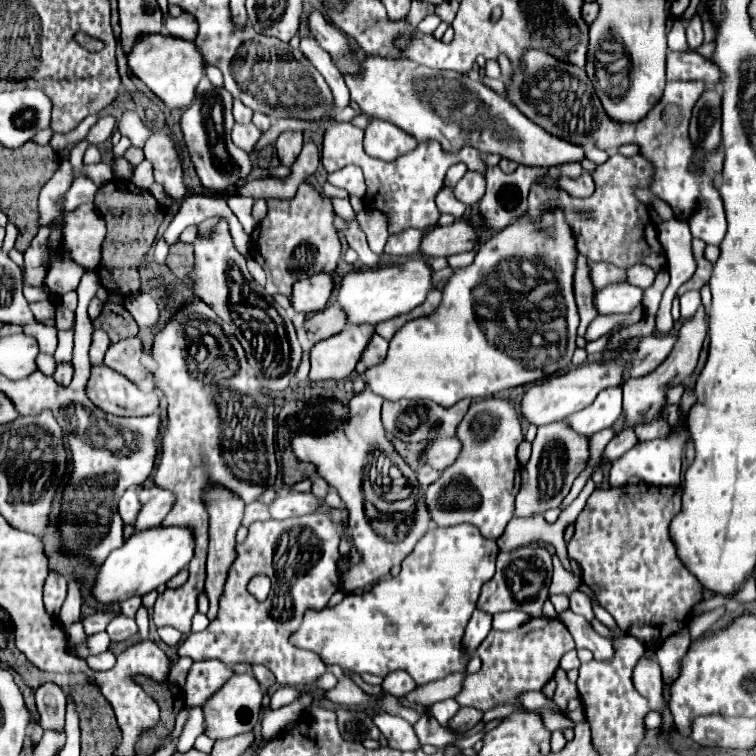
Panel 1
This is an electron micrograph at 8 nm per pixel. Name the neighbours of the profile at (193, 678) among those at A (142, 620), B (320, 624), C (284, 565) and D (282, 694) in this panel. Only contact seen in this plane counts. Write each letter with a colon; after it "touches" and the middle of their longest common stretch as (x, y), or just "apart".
A: apart
B: apart
C: touches (215, 659)
D: apart

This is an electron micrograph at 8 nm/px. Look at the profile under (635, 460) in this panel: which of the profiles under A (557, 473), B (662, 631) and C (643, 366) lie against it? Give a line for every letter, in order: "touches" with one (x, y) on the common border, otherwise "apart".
A: apart
B: touches (659, 485)
C: apart

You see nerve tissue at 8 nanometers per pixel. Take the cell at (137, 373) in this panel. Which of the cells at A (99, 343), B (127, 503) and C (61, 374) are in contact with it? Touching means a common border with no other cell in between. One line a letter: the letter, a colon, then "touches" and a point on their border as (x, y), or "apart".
A: touches (105, 353)
B: apart
C: apart

